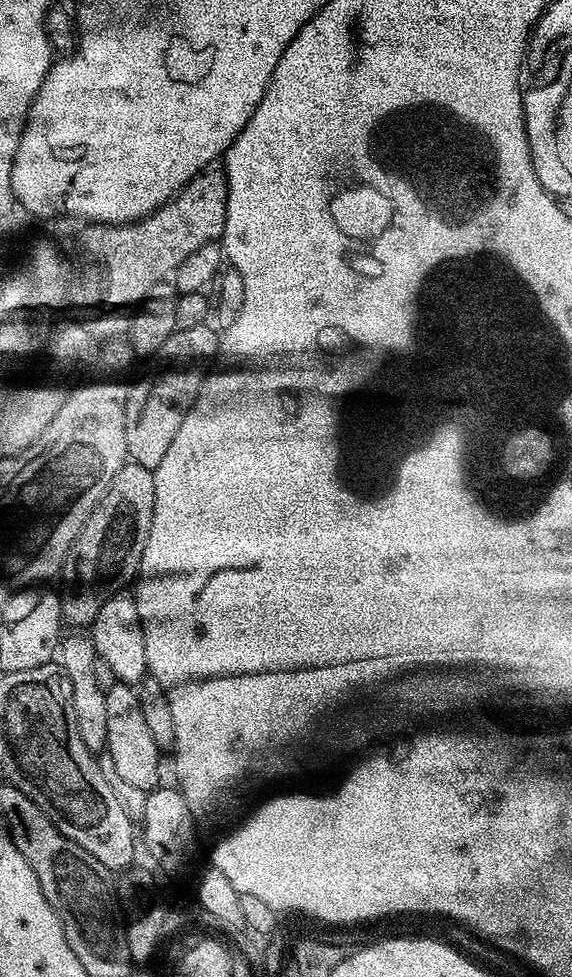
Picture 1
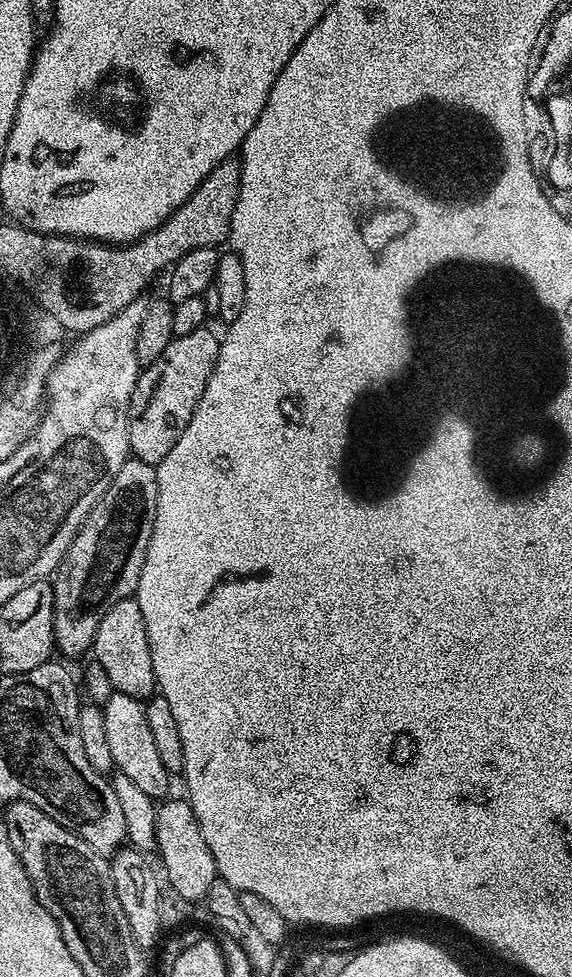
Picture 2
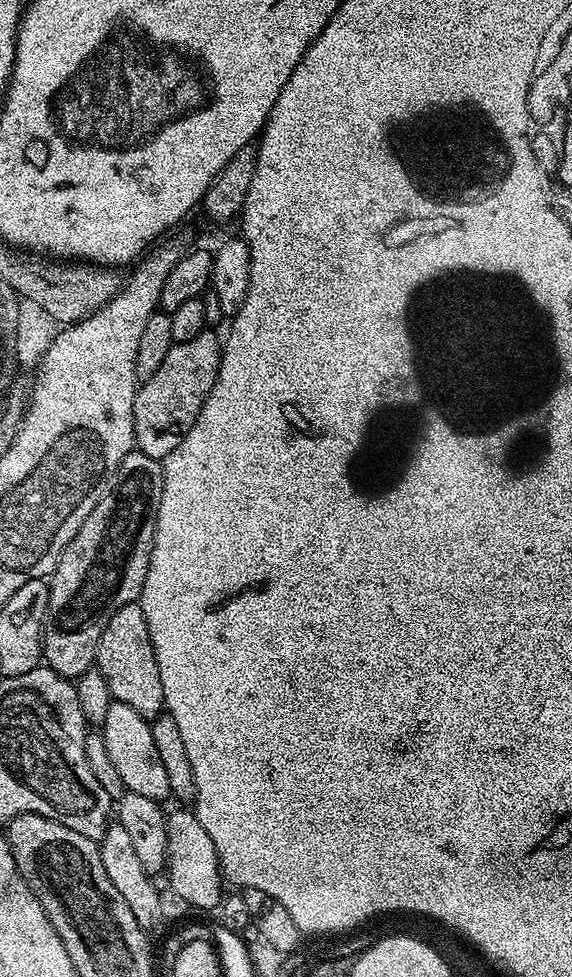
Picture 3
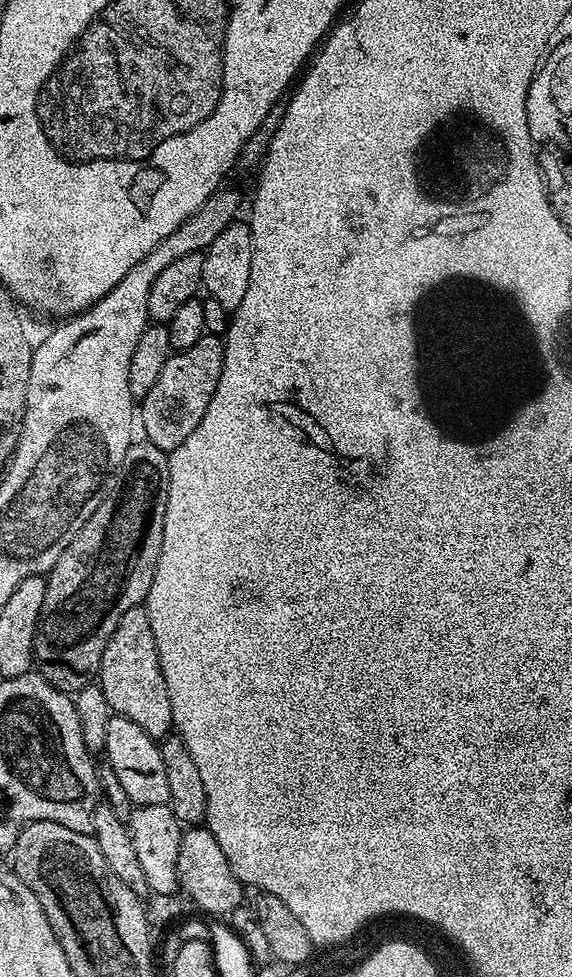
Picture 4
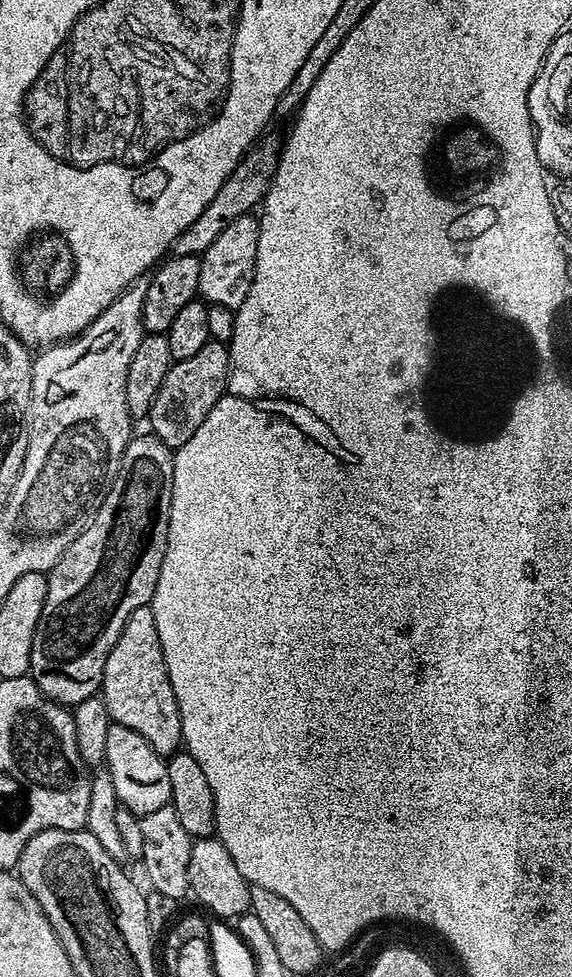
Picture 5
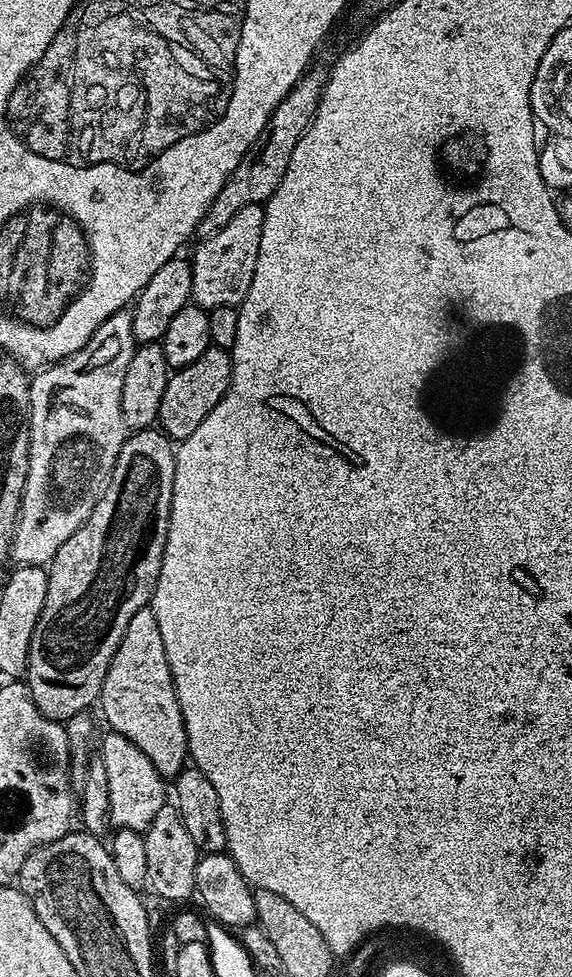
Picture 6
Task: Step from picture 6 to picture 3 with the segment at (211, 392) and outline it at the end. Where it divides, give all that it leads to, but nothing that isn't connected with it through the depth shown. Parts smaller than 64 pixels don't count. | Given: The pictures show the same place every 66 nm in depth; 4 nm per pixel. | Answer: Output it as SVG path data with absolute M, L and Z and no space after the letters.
M211 330L190 338L190 342L173 343L170 354L162 358L162 366L137 387L134 398L135 447L150 458L163 461L182 442L182 438L194 426L220 369L222 340Z

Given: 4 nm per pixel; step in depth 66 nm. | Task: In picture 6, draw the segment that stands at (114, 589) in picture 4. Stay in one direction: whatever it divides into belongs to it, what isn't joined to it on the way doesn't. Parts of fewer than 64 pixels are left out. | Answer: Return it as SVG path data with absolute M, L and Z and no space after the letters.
M155 427L133 431L128 439L125 440L122 450L118 450L118 462L114 462L114 470L110 474L108 485L106 485L104 492L98 498L90 518L86 518L84 525L78 530L74 530L74 534L70 534L70 538L66 538L66 542L62 542L58 554L54 554L51 564L47 565L46 602L42 606L42 614L38 618L38 626L34 626L34 638L30 638L30 658L28 659L28 675L26 677L32 700L38 706L38 710L42 710L42 714L46 714L46 718L63 722L69 720L74 714L89 711L99 701L102 682L106 682L106 670L114 658L114 650L118 650L118 642L122 642L122 634L126 634L126 622L130 622L130 618L134 618L134 614L138 614L138 610L151 605L152 595L156 589L158 574L162 566L162 558L166 550L168 519L172 509L175 465L176 454L173 445L163 432Z

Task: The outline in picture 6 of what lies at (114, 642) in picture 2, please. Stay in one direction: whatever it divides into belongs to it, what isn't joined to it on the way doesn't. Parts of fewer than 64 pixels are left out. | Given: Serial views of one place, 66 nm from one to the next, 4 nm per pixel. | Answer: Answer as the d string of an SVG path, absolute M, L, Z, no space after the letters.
M152 607L138 610L126 622L126 634L122 634L122 642L118 642L118 650L114 650L114 658L106 670L106 682L102 682L98 708L104 711L107 727L130 738L161 776L175 778L189 763L186 726L178 706L170 662L166 662L162 630L158 630L158 618L154 618Z

